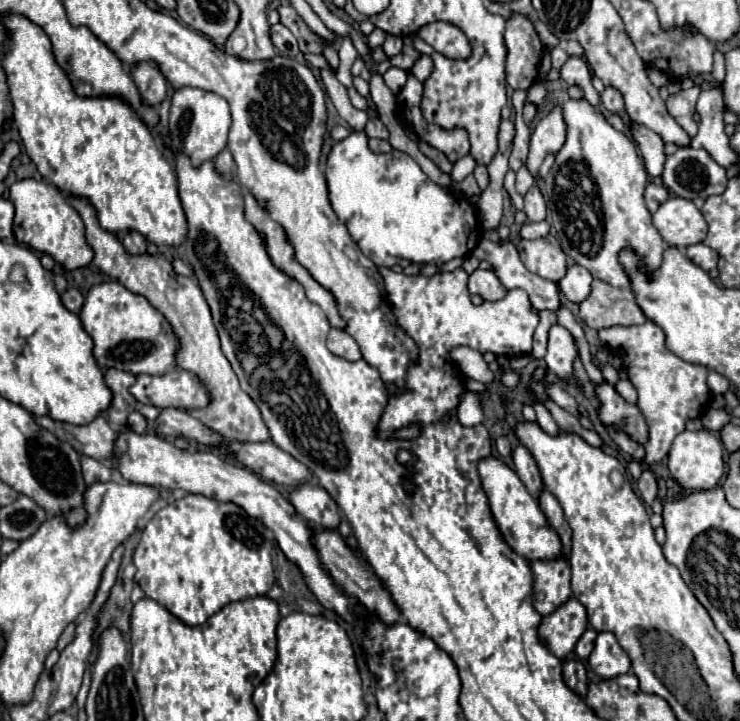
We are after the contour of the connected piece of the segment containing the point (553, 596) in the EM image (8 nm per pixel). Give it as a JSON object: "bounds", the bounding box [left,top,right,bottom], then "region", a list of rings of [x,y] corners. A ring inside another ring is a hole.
{"bounds":[531,559,573,615],"region":[[[565,559],[533,561],[531,569],[535,575],[533,605],[541,615],[551,615],[573,597],[571,569]]]}

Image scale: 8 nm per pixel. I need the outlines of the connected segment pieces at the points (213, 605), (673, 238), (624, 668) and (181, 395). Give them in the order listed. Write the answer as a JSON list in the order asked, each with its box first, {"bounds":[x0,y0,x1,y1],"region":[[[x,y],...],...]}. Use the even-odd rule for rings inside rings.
[{"bounds":[133,493,275,625],"region":[[[189,493],[183,499],[175,499],[171,505],[159,509],[143,529],[141,543],[133,555],[133,563],[137,567],[135,583],[149,599],[163,605],[185,625],[201,625],[223,605],[265,595],[271,589],[275,581],[271,549],[273,533],[259,519],[247,515],[239,505]]]},{"bounds":[653,197,707,251],"region":[[[669,197],[653,215],[653,225],[669,247],[679,247],[681,251],[707,237],[707,223],[701,211],[693,201],[681,197]]]},{"bounds":[589,633,631,679],"region":[[[599,633],[595,639],[595,649],[589,657],[589,667],[601,679],[613,679],[623,673],[629,673],[631,659],[617,643],[613,633]]]},{"bounds":[131,369,209,409],"region":[[[173,369],[165,375],[139,375],[131,385],[131,395],[145,405],[191,409],[205,407],[209,397],[193,373]]]}]

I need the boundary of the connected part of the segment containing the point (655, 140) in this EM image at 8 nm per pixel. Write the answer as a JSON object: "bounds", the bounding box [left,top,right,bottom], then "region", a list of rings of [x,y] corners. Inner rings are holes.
{"bounds":[629,123,665,177],"region":[[[629,123],[629,131],[641,151],[641,157],[645,161],[645,169],[649,171],[651,177],[659,177],[663,171],[663,163],[665,163],[665,153],[663,153],[665,143],[651,129],[639,127],[639,123]]]}

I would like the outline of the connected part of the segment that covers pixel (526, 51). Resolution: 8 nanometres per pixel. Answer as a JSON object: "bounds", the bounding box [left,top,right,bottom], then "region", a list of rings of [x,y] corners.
{"bounds":[505,13,543,91],"region":[[[519,13],[507,19],[505,29],[505,77],[511,89],[527,91],[539,77],[539,59],[543,55],[543,43],[539,41],[533,25]]]}

